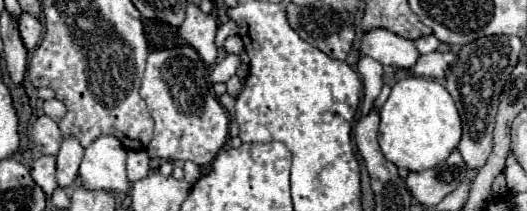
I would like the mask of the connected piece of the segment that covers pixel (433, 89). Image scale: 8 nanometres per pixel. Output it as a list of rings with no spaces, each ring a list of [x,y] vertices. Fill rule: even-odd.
[[[429,77],[399,79],[387,103],[379,111],[379,145],[387,161],[409,171],[423,171],[439,165],[459,145],[461,119],[447,89]]]

